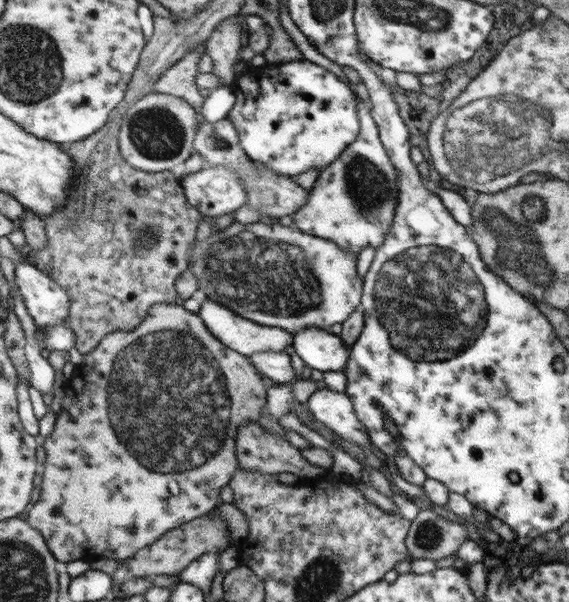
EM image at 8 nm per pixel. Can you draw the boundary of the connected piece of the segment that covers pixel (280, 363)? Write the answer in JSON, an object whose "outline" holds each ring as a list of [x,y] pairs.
{"outline":[[[261,352],[251,354],[248,358],[258,372],[275,383],[287,383],[296,378],[296,370],[286,352]]]}

